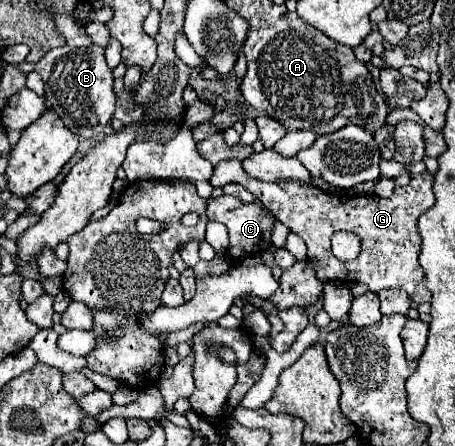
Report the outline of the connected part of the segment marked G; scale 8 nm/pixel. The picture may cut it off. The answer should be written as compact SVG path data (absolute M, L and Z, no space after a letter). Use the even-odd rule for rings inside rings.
M221 161L215 165L211 175L213 187L223 187L227 183L241 183L255 197L275 213L279 221L283 221L295 235L299 235L307 245L307 259L315 269L319 281L343 281L343 283L363 283L369 291L377 293L381 289L399 287L405 289L415 303L431 301L431 291L425 287L425 271L419 267L419 245L421 237L417 233L419 215L435 203L431 185L433 175L419 173L411 175L411 181L405 187L395 187L389 199L381 199L377 195L333 195L321 189L307 189L295 181L257 181L249 179L241 167L241 161ZM335 231L351 231L361 237L361 253L355 261L339 261L335 255L329 255L331 235Z

